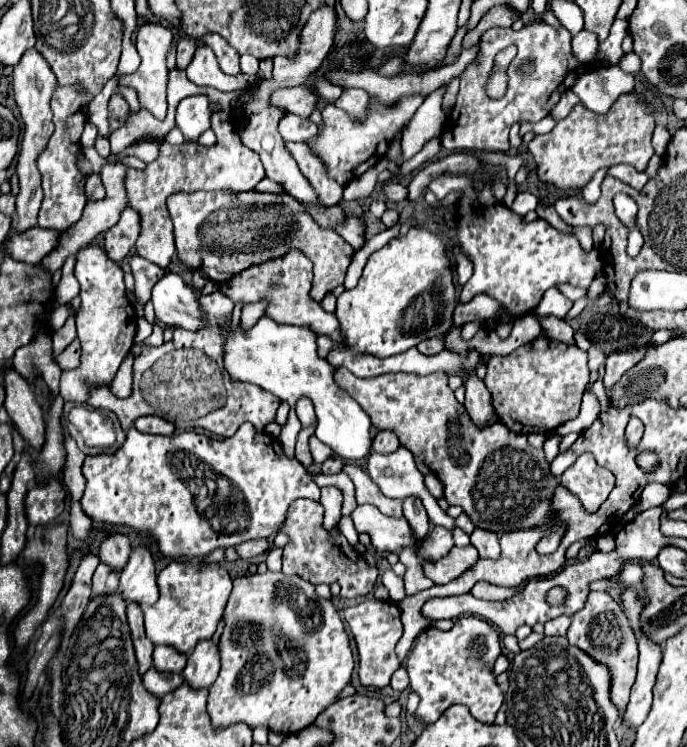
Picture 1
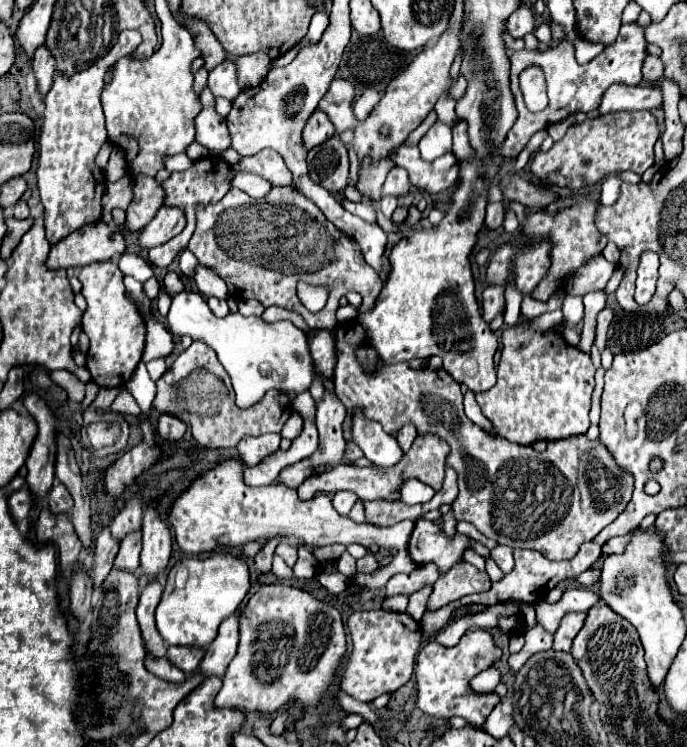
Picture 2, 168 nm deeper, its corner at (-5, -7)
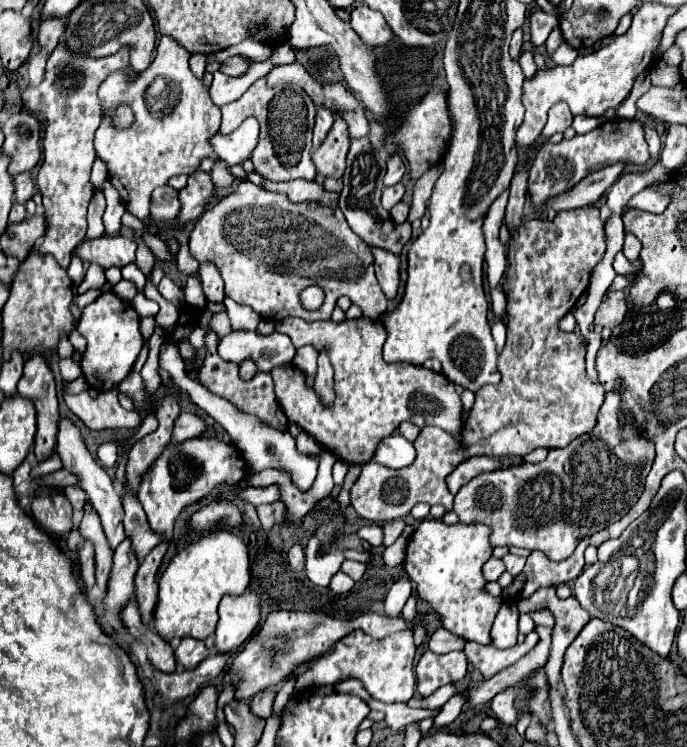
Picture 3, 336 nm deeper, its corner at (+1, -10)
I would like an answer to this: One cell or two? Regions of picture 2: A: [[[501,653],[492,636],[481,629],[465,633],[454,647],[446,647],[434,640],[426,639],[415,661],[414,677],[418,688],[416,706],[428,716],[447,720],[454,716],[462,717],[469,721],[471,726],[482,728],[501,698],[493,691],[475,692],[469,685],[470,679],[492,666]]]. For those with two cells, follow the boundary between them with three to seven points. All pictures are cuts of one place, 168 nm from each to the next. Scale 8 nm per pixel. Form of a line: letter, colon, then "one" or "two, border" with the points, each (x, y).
A: one

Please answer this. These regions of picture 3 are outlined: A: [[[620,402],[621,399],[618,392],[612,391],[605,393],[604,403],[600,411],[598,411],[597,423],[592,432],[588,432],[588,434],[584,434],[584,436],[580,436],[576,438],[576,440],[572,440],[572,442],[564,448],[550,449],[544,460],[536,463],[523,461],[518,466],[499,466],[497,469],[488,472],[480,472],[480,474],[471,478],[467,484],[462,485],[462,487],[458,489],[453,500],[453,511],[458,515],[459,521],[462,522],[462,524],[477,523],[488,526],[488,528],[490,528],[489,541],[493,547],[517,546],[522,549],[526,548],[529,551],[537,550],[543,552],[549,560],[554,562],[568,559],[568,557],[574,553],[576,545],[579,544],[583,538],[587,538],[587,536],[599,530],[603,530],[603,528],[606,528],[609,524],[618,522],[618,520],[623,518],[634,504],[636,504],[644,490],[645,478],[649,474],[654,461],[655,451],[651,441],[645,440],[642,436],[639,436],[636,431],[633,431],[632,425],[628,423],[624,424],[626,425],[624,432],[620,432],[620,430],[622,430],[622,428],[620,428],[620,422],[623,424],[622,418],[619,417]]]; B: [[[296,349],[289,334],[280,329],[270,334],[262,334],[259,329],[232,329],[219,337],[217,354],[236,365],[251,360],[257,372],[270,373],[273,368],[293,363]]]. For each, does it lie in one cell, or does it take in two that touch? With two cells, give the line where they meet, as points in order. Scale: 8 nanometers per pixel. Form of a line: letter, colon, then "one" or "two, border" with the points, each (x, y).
A: one
B: one

